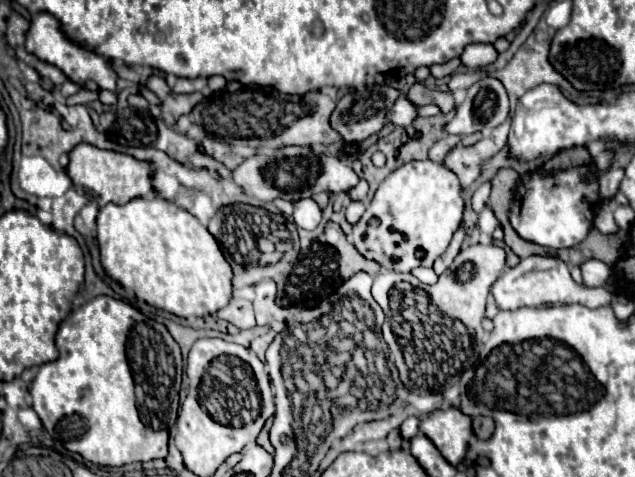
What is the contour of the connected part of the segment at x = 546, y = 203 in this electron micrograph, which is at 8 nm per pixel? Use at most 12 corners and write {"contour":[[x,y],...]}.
{"contour":[[592,168],[528,172],[510,224],[524,240],[570,248],[598,204]]}

